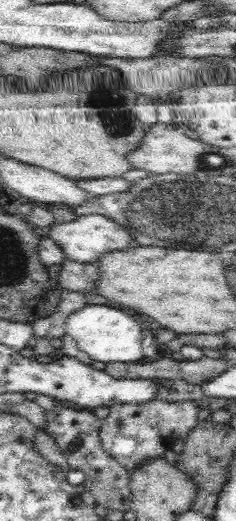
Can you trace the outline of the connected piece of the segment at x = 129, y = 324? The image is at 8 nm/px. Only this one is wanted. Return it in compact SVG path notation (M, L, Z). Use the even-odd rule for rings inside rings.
M87 304L71 313L65 322L65 332L76 341L77 347L92 360L106 364L141 362L144 358L141 347L143 331L130 315L107 304Z

